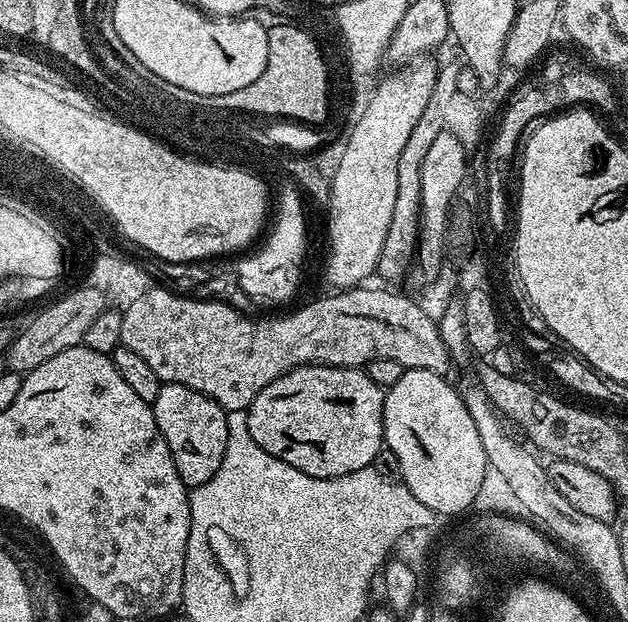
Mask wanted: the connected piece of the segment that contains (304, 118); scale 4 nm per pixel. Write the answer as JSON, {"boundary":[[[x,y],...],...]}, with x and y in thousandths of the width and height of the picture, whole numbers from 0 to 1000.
{"boundary":[[[435,39],[427,47],[427,93],[417,121],[379,146],[336,158],[344,169],[382,170],[390,175],[427,178],[435,190],[460,190],[473,198],[506,199],[519,190],[513,106],[506,100],[502,72],[471,45],[447,45]]]}

